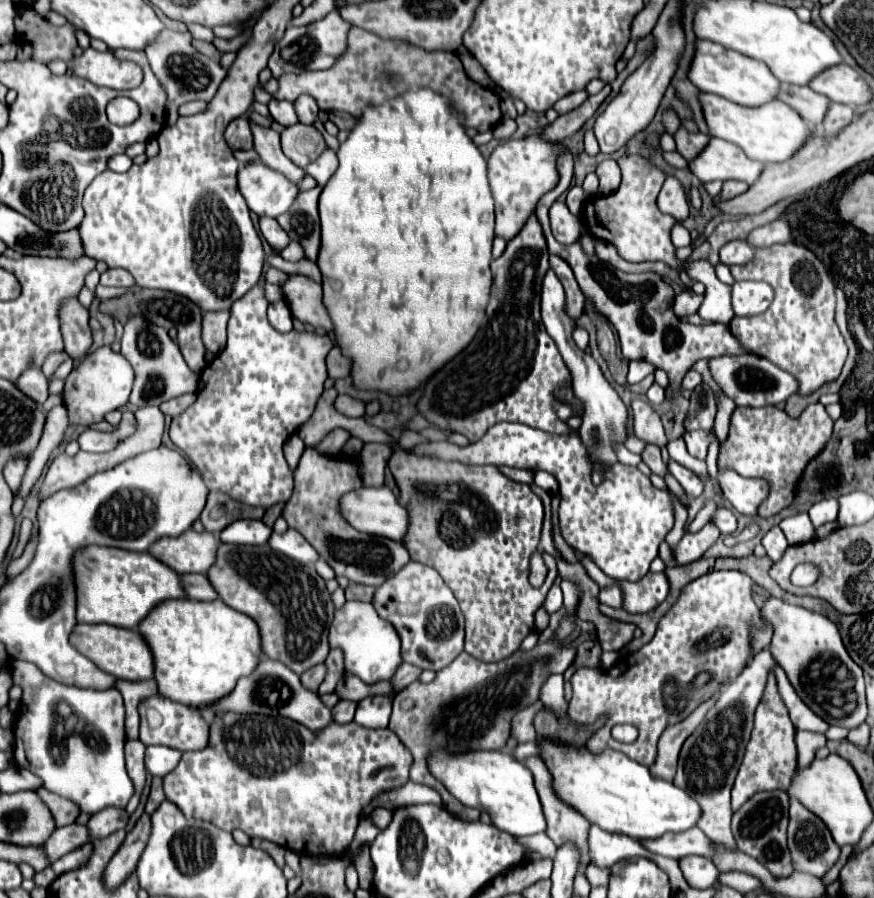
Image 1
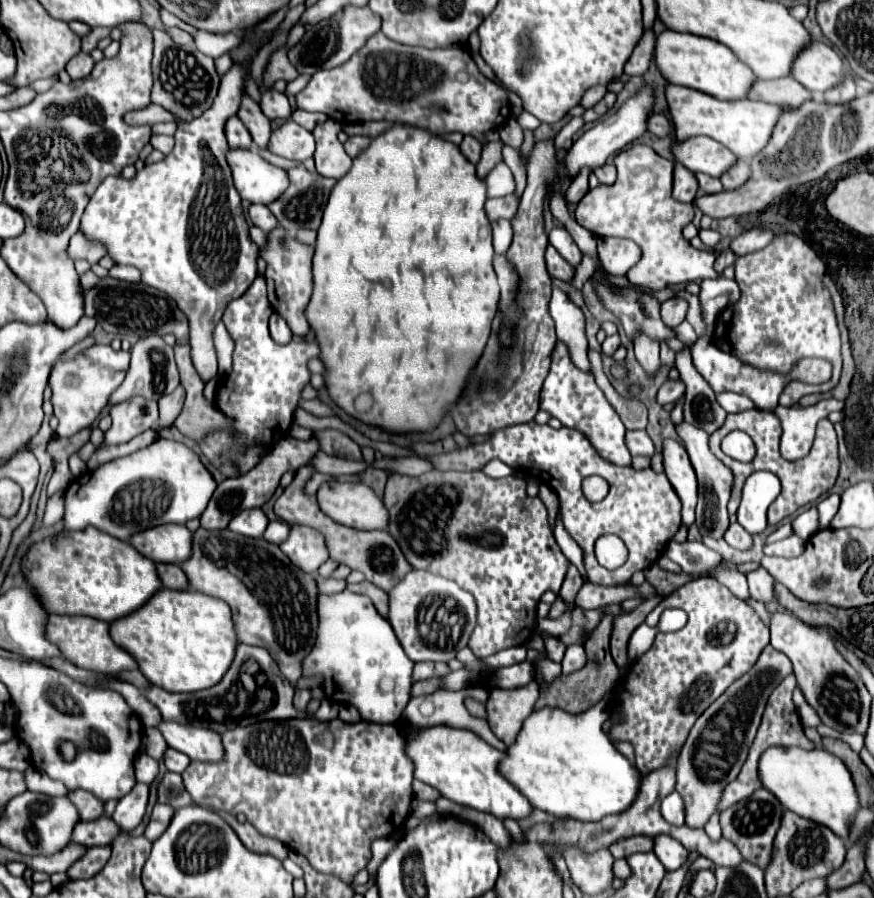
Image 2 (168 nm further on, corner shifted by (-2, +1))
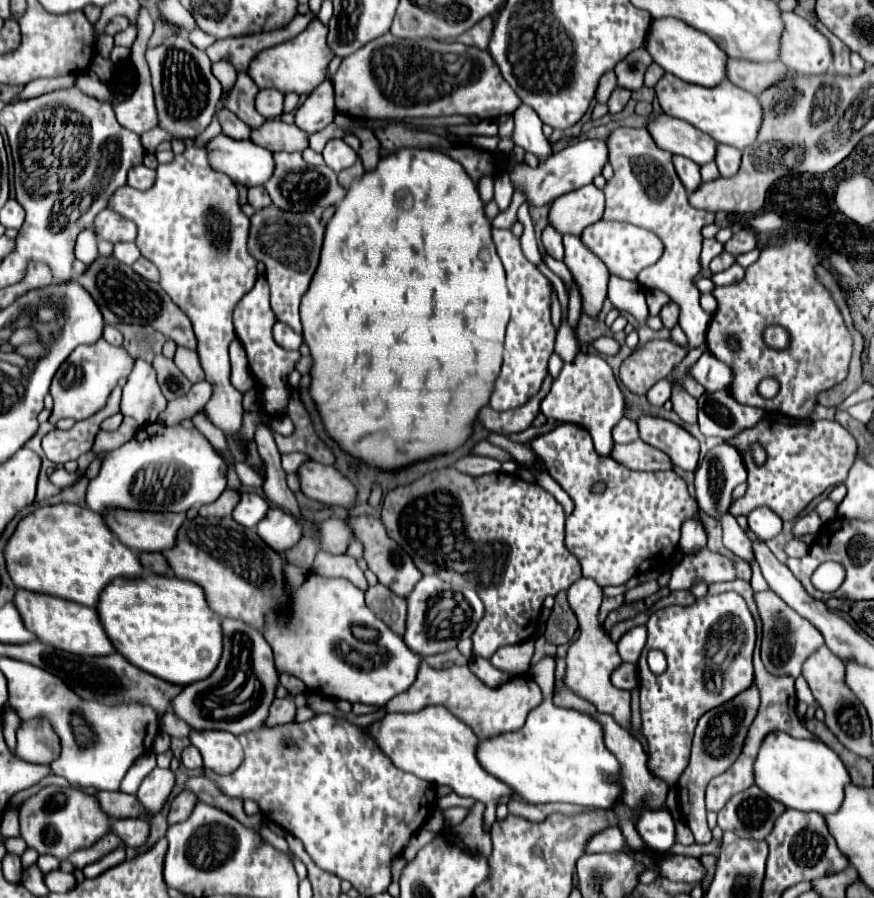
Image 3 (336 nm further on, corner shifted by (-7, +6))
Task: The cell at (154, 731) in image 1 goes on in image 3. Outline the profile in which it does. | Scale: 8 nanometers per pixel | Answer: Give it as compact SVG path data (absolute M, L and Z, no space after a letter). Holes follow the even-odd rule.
M224 730L192 732L190 744L194 744L202 752L204 768L218 776L232 774L244 760L244 752L238 738Z

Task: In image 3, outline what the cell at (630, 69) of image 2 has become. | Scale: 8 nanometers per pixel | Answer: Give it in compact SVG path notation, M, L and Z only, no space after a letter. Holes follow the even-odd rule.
M664 74L654 86L654 92L666 114L690 122L694 128L712 136L720 144L730 144L738 150L744 150L758 136L758 126L762 122L760 102L754 94L734 86L730 80L724 80L714 88L706 88L698 84L686 84L674 74Z

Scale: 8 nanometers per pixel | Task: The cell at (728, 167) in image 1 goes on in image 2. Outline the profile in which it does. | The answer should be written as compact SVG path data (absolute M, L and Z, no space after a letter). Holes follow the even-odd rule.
M691 137L683 143L675 143L673 155L689 171L705 173L711 177L721 177L737 163L737 155L733 155L725 145L713 141L711 137Z

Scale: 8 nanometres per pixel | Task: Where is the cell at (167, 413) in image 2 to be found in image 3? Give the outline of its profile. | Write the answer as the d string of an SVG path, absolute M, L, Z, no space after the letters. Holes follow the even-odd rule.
M178 346L176 348L176 356L174 356L174 364L186 374L186 378L190 382L204 380L204 370L200 366L200 358L198 358L196 350L188 350L188 348Z

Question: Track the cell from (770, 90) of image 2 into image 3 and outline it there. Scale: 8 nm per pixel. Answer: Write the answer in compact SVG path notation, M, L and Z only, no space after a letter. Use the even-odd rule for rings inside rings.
M728 58L726 62L726 78L732 84L756 96L774 82L782 80L784 76L786 76L786 66L782 66L782 62L762 64L750 60L734 60L734 58Z

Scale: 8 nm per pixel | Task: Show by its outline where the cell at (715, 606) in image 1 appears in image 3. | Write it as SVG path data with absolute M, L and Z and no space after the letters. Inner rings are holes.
M724 592L716 596L698 598L692 606L666 606L656 610L646 622L648 638L638 660L640 670L640 710L642 710L642 734L648 740L650 748L650 770L666 780L670 786L676 784L682 770L688 766L690 744L694 736L696 722L708 710L722 706L724 702L736 698L754 684L752 652L756 642L756 626L744 598L736 592ZM650 650L662 650L668 660L664 674L656 676L646 664L646 654Z

